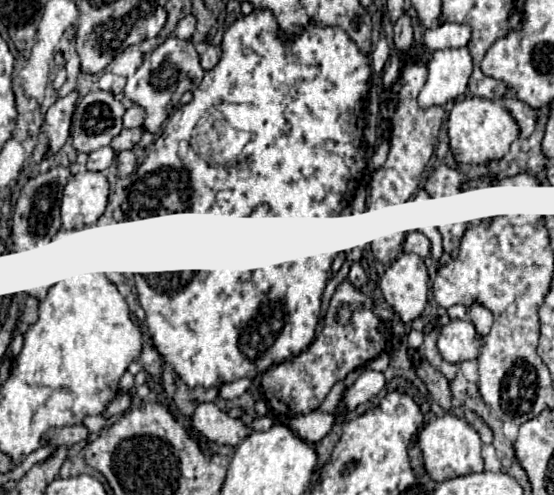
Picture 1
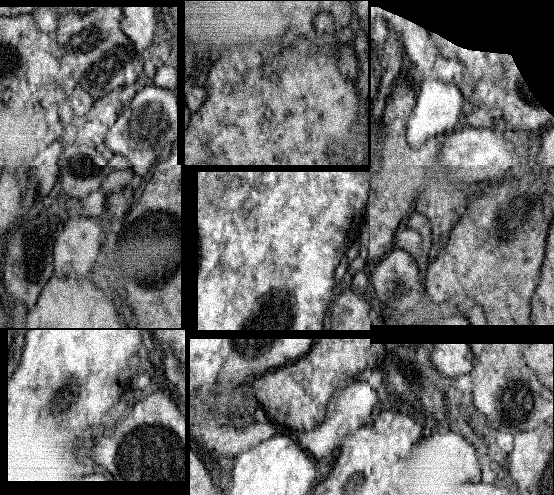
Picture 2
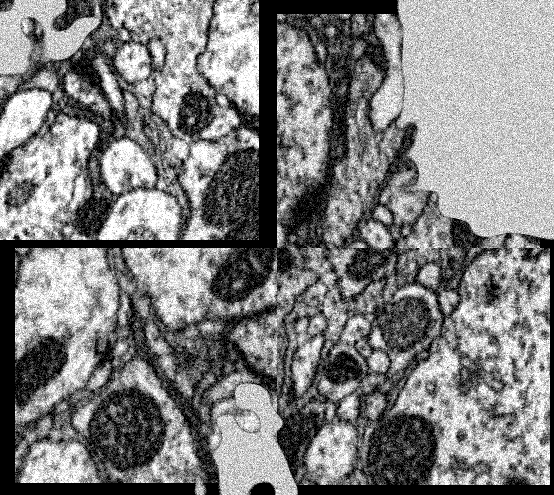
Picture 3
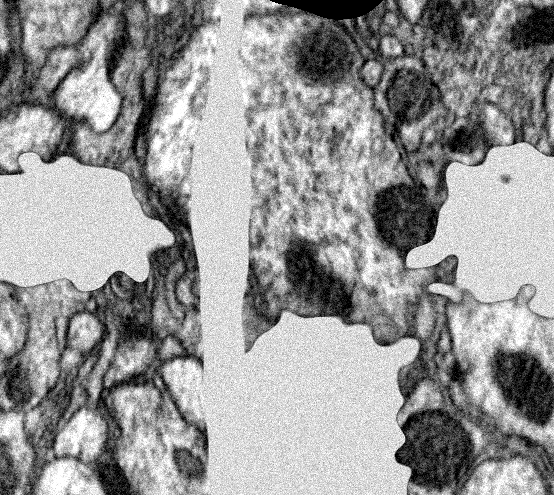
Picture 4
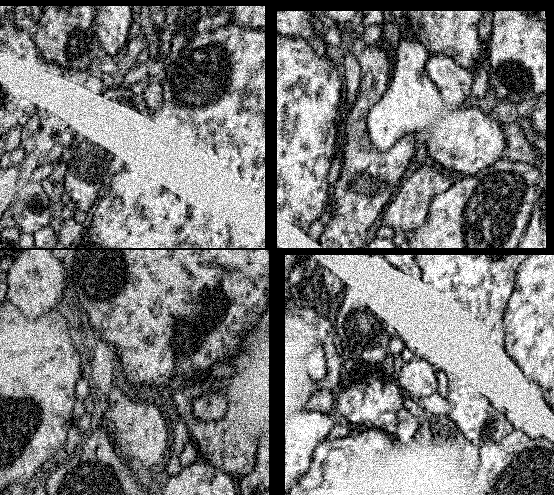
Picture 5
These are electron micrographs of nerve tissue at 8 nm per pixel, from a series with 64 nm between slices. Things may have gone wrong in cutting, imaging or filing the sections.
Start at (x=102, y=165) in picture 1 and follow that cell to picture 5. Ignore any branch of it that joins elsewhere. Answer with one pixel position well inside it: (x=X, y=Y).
(x=45, y=239)

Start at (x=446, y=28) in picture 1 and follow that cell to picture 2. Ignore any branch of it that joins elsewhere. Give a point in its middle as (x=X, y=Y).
(x=449, y=71)

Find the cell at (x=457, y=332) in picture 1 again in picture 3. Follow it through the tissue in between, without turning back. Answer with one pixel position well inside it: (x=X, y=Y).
(x=133, y=63)

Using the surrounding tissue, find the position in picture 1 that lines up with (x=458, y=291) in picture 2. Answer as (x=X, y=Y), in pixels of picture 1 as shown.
(x=467, y=296)

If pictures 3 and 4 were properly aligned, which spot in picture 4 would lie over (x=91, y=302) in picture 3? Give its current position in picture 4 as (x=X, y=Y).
(x=473, y=321)

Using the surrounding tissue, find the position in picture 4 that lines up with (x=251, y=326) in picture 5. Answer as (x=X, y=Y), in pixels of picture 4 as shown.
(x=263, y=279)

